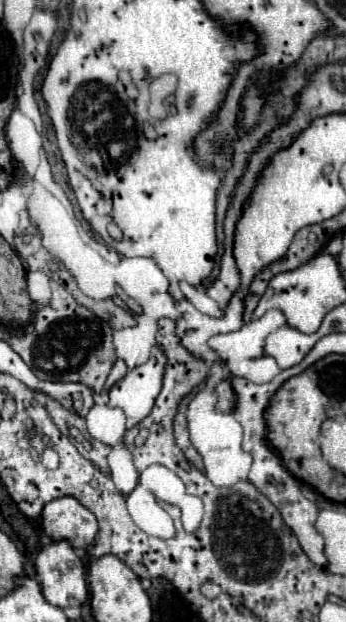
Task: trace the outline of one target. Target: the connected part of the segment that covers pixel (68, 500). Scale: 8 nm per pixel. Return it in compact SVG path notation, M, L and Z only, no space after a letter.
M61 497L47 503L41 513L41 527L49 539L65 539L75 549L85 549L97 535L95 515L75 497Z

